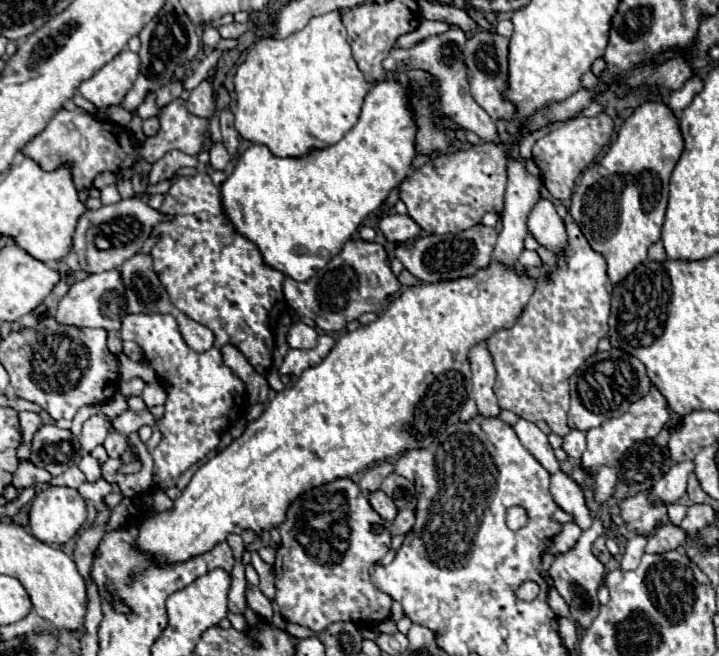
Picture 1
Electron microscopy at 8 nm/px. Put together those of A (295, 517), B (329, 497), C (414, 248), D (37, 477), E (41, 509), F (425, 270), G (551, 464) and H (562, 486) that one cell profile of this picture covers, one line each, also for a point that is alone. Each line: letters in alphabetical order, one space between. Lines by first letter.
A B
C F
D
E
G
H

